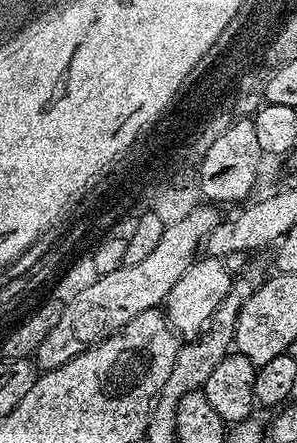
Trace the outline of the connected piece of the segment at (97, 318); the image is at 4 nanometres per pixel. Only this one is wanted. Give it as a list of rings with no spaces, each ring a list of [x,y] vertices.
[[[200,204],[190,213],[183,214],[178,221],[170,220],[166,224],[151,255],[144,257],[140,263],[120,265],[115,271],[99,277],[87,292],[77,297],[77,301],[65,306],[63,315],[59,315],[59,323],[55,323],[51,335],[47,335],[47,339],[43,339],[37,348],[35,361],[42,370],[63,367],[63,363],[75,359],[75,355],[87,351],[112,333],[118,333],[123,326],[131,323],[131,319],[135,319],[135,315],[143,315],[143,311],[158,308],[164,302],[171,287],[179,283],[183,271],[193,265],[207,235],[215,231],[217,224],[223,220],[223,213],[217,210],[220,208],[216,204]]]

